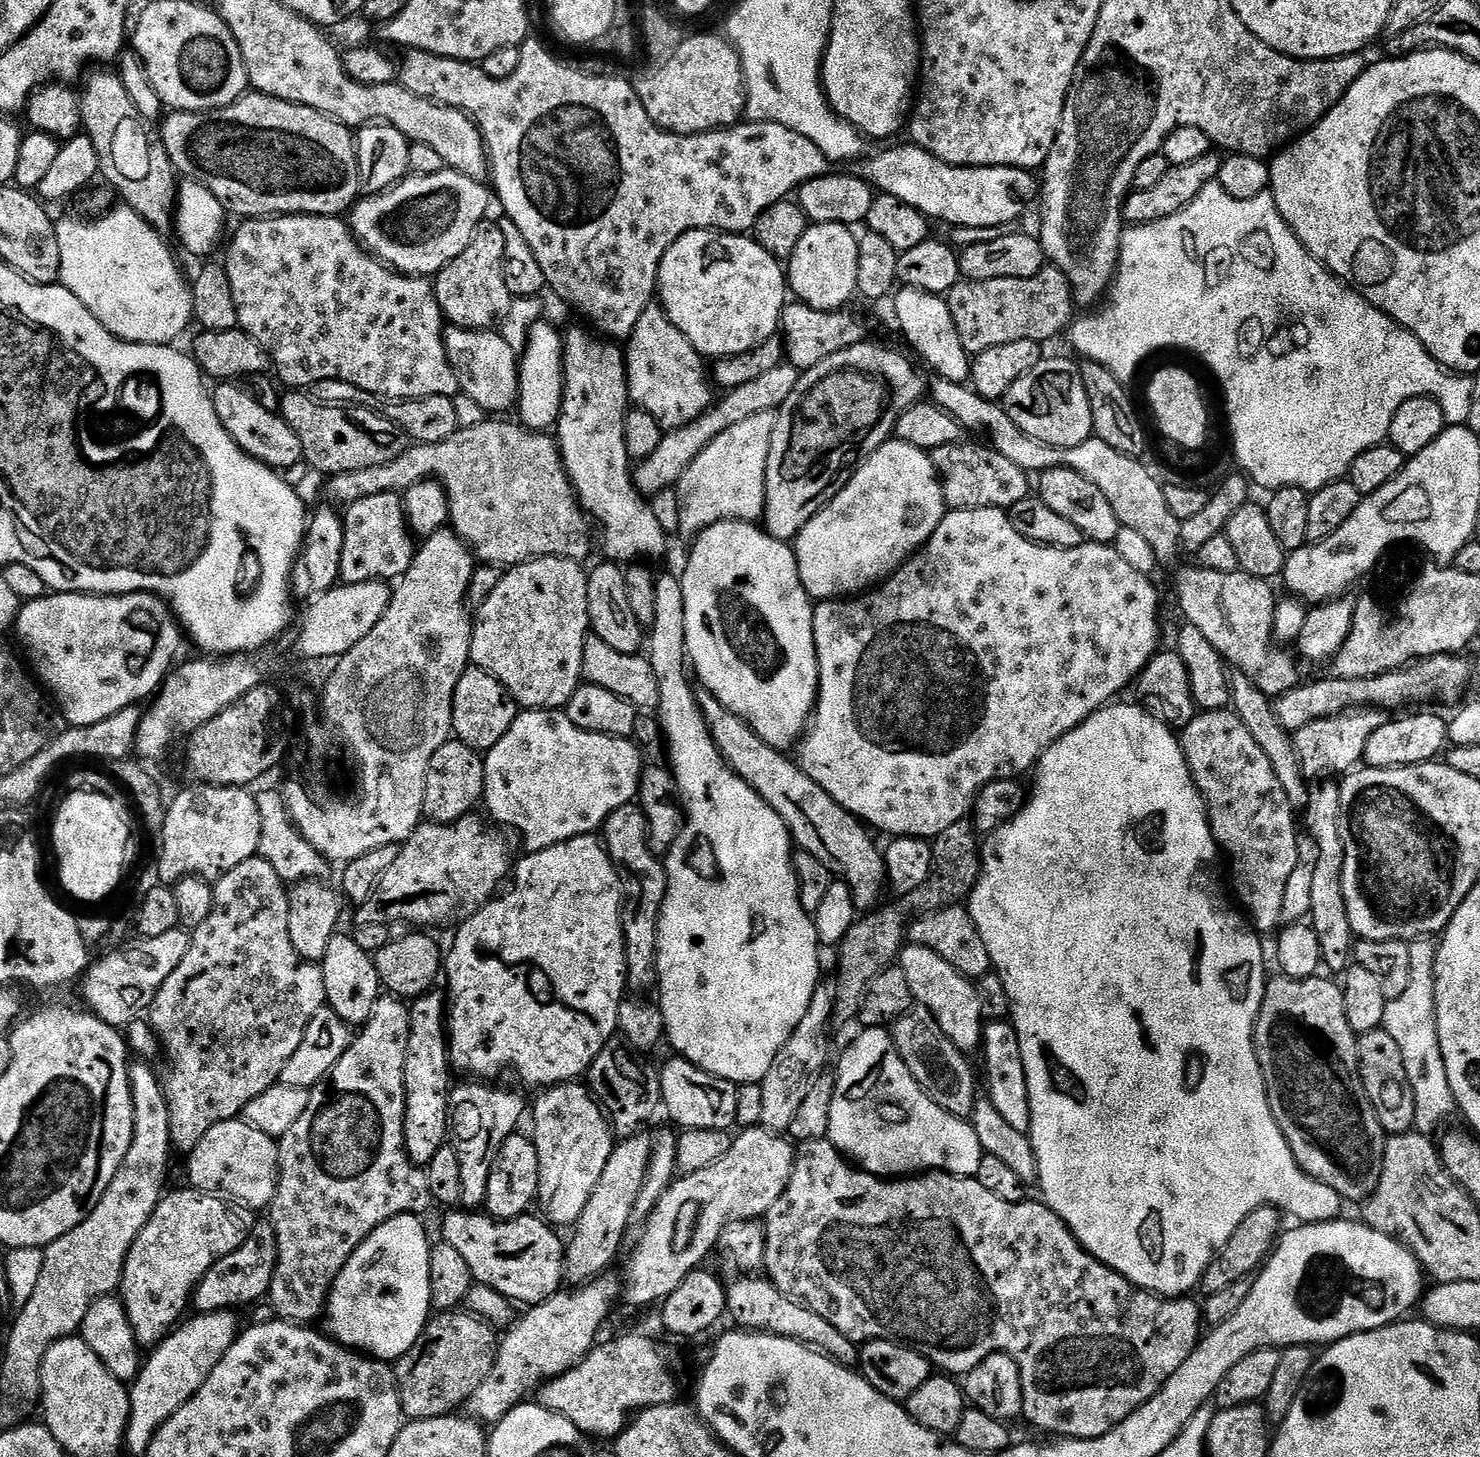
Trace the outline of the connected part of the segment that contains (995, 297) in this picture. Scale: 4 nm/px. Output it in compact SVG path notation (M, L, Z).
M1046 266L1034 278L961 279L946 293L946 299L958 338L962 338L962 346L972 358L982 354L982 350L990 350L990 346L1006 346L1006 342L1047 342L1060 331L1063 333L1074 320L1072 287L1066 274L1054 266Z

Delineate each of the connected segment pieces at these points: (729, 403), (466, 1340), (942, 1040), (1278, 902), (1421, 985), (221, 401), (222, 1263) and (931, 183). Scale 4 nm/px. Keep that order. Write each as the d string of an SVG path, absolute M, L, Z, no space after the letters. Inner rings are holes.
M787 362L774 366L774 370L761 374L757 380L725 391L721 395L724 397L721 400L719 397L712 407L706 409L694 422L665 431L662 442L658 442L658 450L654 450L648 458L635 465L636 491L645 497L653 498L652 496L666 491L667 488L668 491L675 489L676 483L682 478L690 462L694 462L694 458L698 458L698 454L702 454L702 450L706 450L706 446L710 446L710 442L714 442L718 434L730 430L730 426L738 426L738 422L746 422L746 418L754 418L754 414L779 410L786 402L786 398L794 394L794 386L798 386L800 373L801 369Z
M453 1310L433 1315L422 1330L422 1334L406 1350L406 1354L395 1361L396 1389L400 1395L400 1405L409 1421L429 1420L455 1413L467 1405L468 1399L486 1382L486 1374L496 1361L498 1336L495 1336L493 1325L479 1316L473 1316L467 1310Z
M919 1006L913 1007L891 1025L890 1031L902 1062L906 1062L910 1074L924 1087L924 1093L951 1116L971 1117L978 1099L976 1076L968 1065L969 1057L942 1034L942 1026L938 1026L934 1014Z
M1231 707L1219 708L1213 712L1206 712L1203 710L1197 711L1196 717L1187 724L1186 727L1179 733L1178 736L1184 757L1188 763L1188 769L1192 771L1192 780L1198 786L1198 790L1204 799L1204 805L1208 808L1208 824L1212 827L1212 833L1216 839L1219 851L1224 852L1232 859L1232 884L1236 887L1235 899L1240 899L1239 907L1246 913L1247 919L1250 921L1251 927L1257 933L1265 934L1264 932L1275 933L1281 927L1282 921L1280 918L1284 914L1284 899L1288 896L1288 883L1292 880L1292 875L1296 872L1296 867L1300 864L1300 840L1296 837L1296 816L1293 806L1290 804L1290 799L1286 796L1286 790L1282 788L1278 782L1278 775L1274 772L1274 767L1271 766L1270 758L1266 756L1264 750L1259 746L1258 742L1254 740L1254 735L1250 734L1246 723L1242 722L1236 711Z
M1421 938L1409 943L1410 982L1402 998L1388 1001L1382 1025L1402 1050L1402 1062L1406 1062L1406 1074L1416 1099L1418 1128L1425 1134L1435 1133L1434 1130L1443 1122L1444 1115L1454 1108L1450 1082L1446 1078L1446 1062L1442 1058L1436 1025L1434 965L1436 965L1437 947L1437 941L1432 938Z
M220 382L217 388L211 393L212 405L222 422L222 426L234 438L237 446L247 456L253 456L256 460L262 461L270 468L285 470L292 468L296 463L304 460L302 442L298 442L298 434L286 423L279 412L265 410L259 402L243 387L235 388L235 383Z
M264 1218L251 1225L246 1242L238 1246L230 1254L206 1270L202 1282L198 1282L196 1291L192 1294L191 1307L197 1313L223 1312L225 1310L240 1310L243 1304L255 1305L263 1301L270 1290L270 1282L274 1278L274 1266L278 1262L278 1240L274 1234L271 1219Z
M911 142L900 144L897 148L888 148L885 152L877 154L873 160L868 160L858 169L860 179L871 184L877 193L894 198L902 198L906 206L914 206L929 221L941 220L944 224L953 224L956 228L992 228L988 230L1000 230L1005 226L1012 226L1016 219L1037 203L1040 195L1041 181L1036 180L1027 168L1007 168L1006 166L994 166L993 168L963 168L954 166L950 162L942 162L934 154L922 150Z

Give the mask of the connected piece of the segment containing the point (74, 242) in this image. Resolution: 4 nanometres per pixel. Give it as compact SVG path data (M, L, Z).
M116 206L99 218L64 220L56 224L60 279L63 291L74 294L110 334L131 344L171 345L193 323L192 290L184 281L163 235L153 230L133 208Z

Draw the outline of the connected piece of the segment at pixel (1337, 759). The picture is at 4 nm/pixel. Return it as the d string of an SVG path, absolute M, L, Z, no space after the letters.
M1355 707L1324 720L1311 721L1304 729L1298 729L1294 733L1294 741L1305 776L1323 777L1328 774L1323 772L1328 771L1351 773L1363 761L1370 734L1381 728L1385 719L1385 713L1378 708Z

